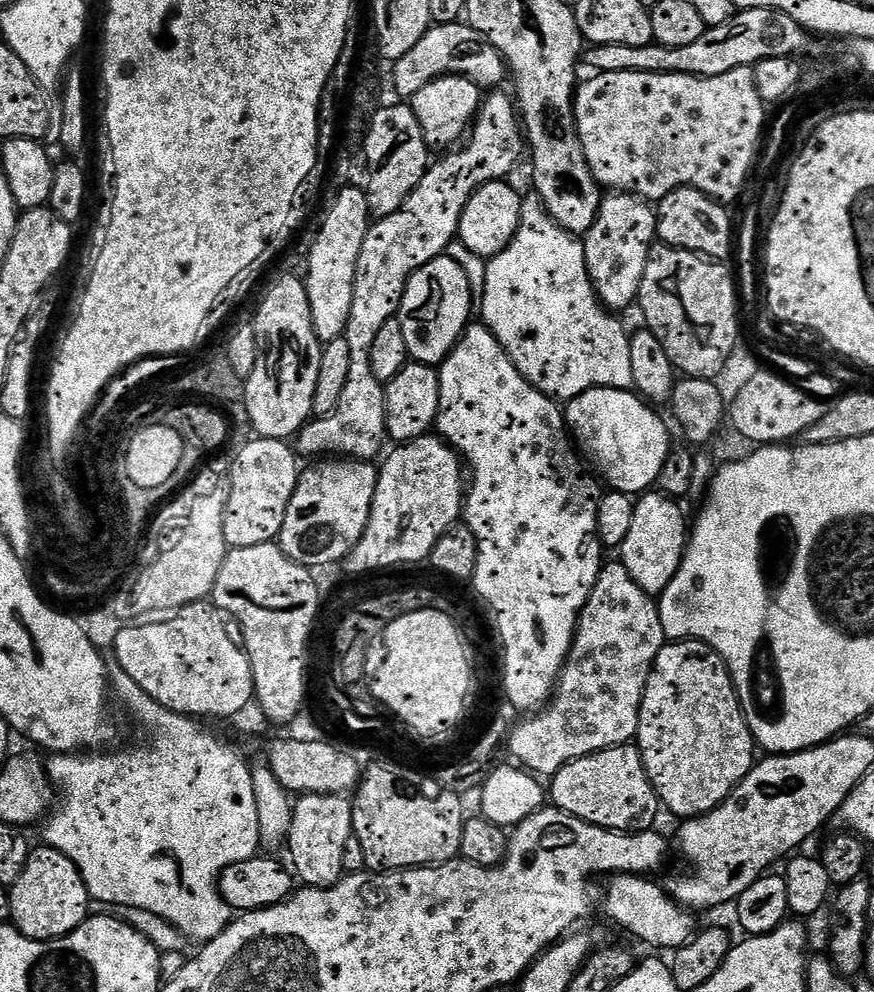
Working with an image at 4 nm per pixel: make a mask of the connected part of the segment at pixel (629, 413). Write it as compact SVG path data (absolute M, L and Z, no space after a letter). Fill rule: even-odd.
M626 388L586 390L586 394L567 401L563 409L564 423L575 447L591 467L593 464L597 468L599 479L608 483L611 491L632 494L655 485L662 462L666 462L674 447L663 418L656 412L659 411L653 405Z

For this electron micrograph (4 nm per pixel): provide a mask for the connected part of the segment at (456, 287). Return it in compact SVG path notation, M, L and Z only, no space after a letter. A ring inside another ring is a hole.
M446 254L434 258L417 270L406 286L406 294L402 294L398 319L402 322L409 357L417 364L443 364L473 316L470 282L462 266Z

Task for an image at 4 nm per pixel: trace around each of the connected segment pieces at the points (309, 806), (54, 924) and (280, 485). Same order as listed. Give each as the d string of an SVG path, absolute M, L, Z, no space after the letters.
M301 795L292 806L292 821L286 841L293 864L291 867L299 883L309 888L333 888L339 880L343 880L346 875L346 842L350 842L352 836L352 802L347 795Z
M47 846L33 847L22 874L10 885L12 894L11 923L31 940L57 940L74 931L90 916L90 897L78 866L58 850Z
M251 439L237 450L236 460L231 461L232 485L230 498L224 507L224 521L222 522L222 534L229 549L273 543L280 535L282 522L286 522L286 506L290 506L290 498L294 494L296 484L300 481L302 468L301 465L296 465L298 456L291 443L283 440Z

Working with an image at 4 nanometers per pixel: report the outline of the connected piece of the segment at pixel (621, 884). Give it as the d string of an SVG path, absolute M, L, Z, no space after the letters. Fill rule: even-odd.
M612 874L607 877L608 885L604 888L604 912L620 928L625 928L636 940L649 944L652 948L675 950L687 944L698 931L698 925L691 911L683 904L677 904L663 887L655 884L655 879L644 874Z

